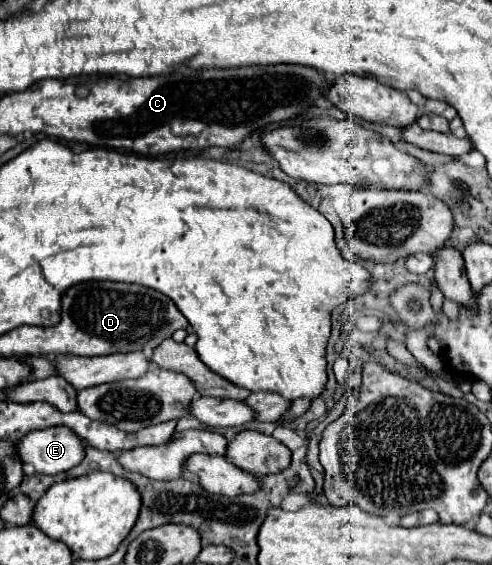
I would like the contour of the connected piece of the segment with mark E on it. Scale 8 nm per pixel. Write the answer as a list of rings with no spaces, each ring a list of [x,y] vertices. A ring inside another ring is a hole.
[[[47,427],[45,431],[33,431],[17,443],[21,461],[25,465],[33,465],[37,473],[47,473],[47,475],[65,473],[65,471],[77,467],[85,459],[85,447],[87,445],[81,443],[81,439],[77,439],[73,435],[73,431],[69,431],[69,427]]]

